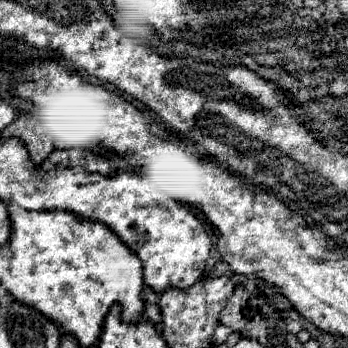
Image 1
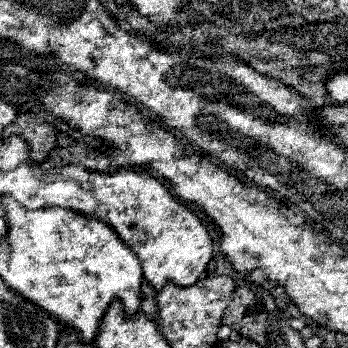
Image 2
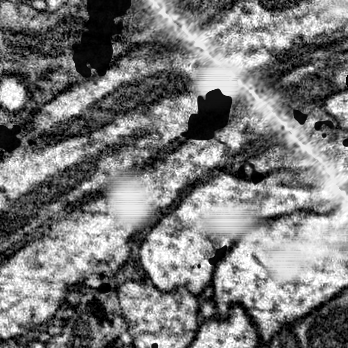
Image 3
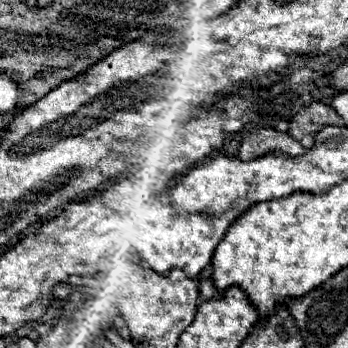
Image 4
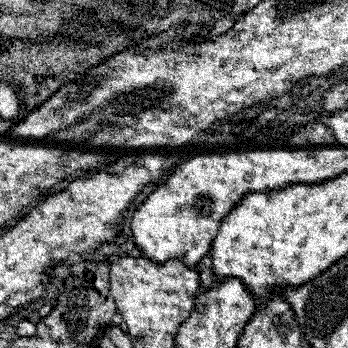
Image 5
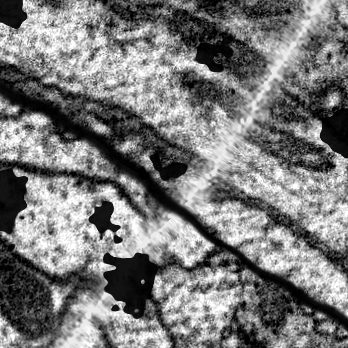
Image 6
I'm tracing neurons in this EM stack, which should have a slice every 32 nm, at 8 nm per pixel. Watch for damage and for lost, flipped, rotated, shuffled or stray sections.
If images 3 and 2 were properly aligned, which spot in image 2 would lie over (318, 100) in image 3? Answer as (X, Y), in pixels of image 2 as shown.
(23, 107)

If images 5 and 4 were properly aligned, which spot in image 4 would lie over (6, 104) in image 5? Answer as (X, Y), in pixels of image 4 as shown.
(4, 96)

